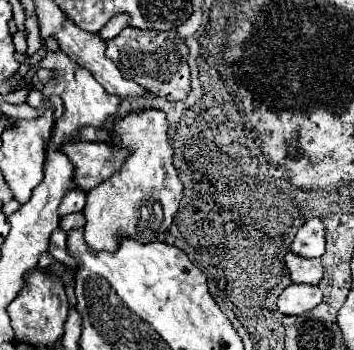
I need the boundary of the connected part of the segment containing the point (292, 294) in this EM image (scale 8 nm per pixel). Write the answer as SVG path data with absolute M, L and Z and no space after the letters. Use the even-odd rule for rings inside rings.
M289 285L277 299L283 315L303 315L321 303L321 289L317 285Z

